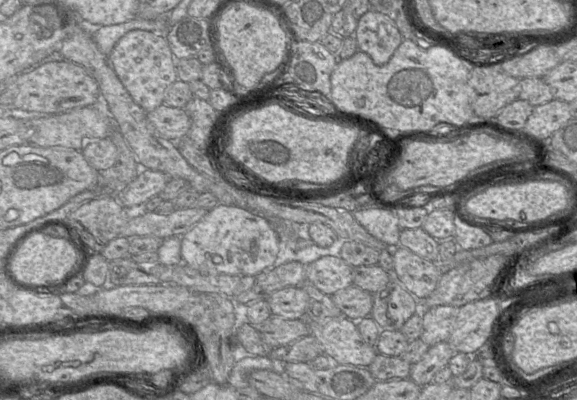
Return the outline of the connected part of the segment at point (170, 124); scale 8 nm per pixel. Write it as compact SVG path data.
M164 104L148 113L148 119L163 138L171 141L181 139L191 127L191 118L184 108Z

